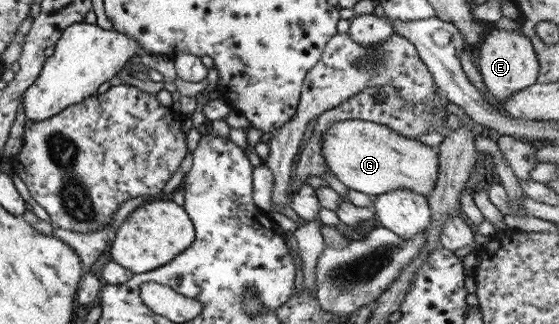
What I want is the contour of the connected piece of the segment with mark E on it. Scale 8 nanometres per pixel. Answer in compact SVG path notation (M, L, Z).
M494 28L483 37L479 45L476 76L482 87L488 93L493 105L497 108L503 105L503 100L519 91L536 84L538 75L538 61L532 43L520 30L502 30Z

